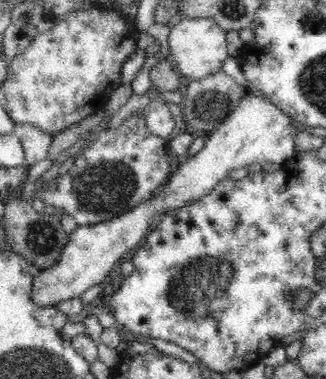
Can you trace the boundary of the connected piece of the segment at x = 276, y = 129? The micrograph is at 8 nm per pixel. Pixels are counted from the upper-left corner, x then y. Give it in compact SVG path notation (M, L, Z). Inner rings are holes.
M247 93L238 106L210 131L202 150L186 162L180 162L172 170L170 178L166 178L164 186L150 193L146 200L138 202L138 206L112 220L89 225L77 224L67 233L66 244L61 248L55 263L33 277L29 298L37 308L58 307L62 302L78 298L83 292L99 286L124 254L140 246L144 231L157 218L180 211L209 196L219 183L230 177L233 170L265 163L282 166L294 158L294 138L298 134L298 126L300 124L292 117L286 116L263 96Z

